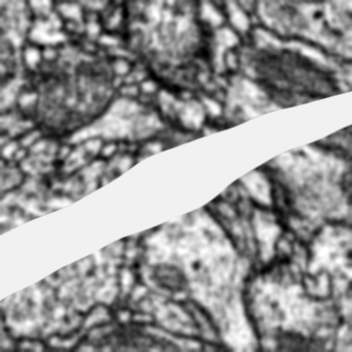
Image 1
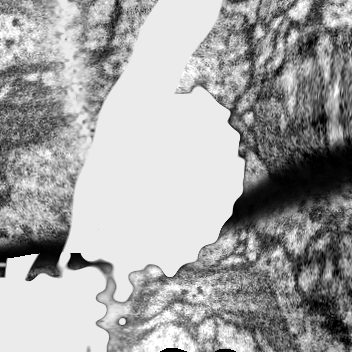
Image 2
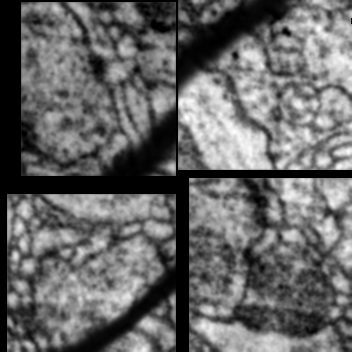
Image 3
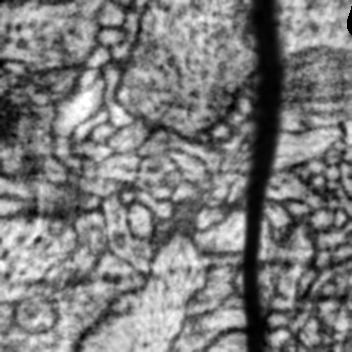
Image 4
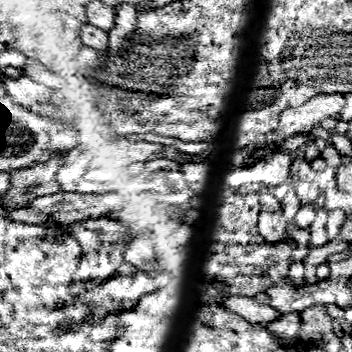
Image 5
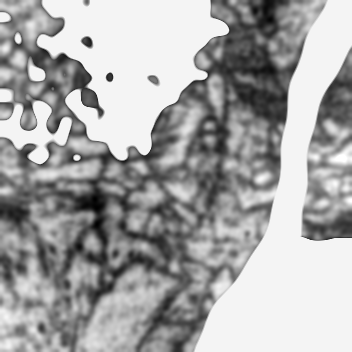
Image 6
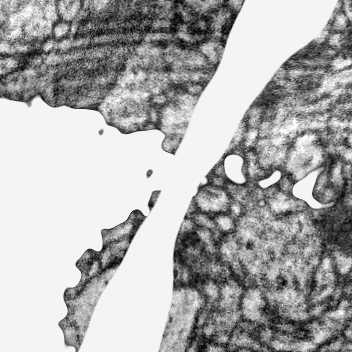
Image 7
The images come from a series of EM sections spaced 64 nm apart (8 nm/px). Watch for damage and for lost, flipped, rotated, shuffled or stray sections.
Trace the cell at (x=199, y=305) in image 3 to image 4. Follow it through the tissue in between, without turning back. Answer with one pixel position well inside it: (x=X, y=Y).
(x=324, y=69)

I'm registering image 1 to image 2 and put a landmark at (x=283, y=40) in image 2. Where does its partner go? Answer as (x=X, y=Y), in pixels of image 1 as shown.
(x=81, y=27)

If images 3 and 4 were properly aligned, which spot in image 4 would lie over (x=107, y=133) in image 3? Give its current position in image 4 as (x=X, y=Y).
(x=139, y=96)

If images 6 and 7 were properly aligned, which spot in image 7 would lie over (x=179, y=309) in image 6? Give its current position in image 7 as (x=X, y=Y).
(x=215, y=323)

